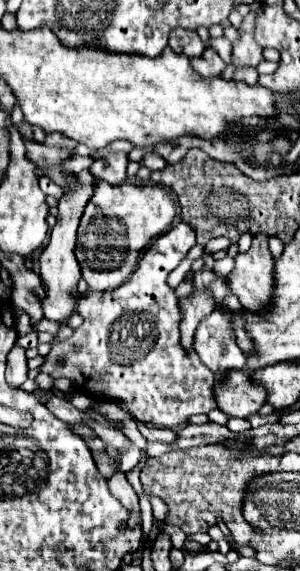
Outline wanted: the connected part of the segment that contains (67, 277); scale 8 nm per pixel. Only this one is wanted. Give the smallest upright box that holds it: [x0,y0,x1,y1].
[39,171,95,323]

